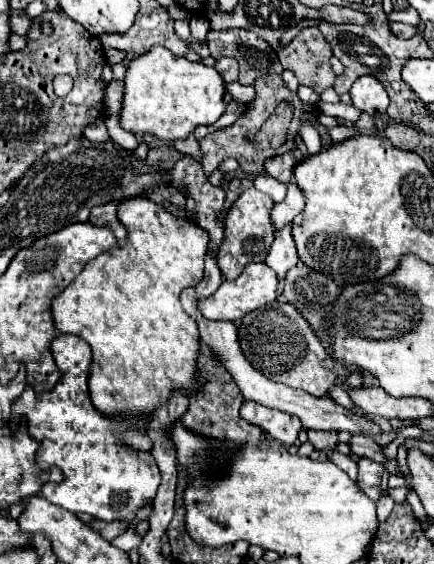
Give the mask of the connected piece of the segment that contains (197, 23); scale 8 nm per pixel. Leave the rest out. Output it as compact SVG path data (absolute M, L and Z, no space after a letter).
M194 16L194 18L190 20L190 32L192 32L192 38L194 38L198 44L204 44L204 42L206 42L208 30L210 30L210 26L208 26L208 20L206 20L206 18Z

